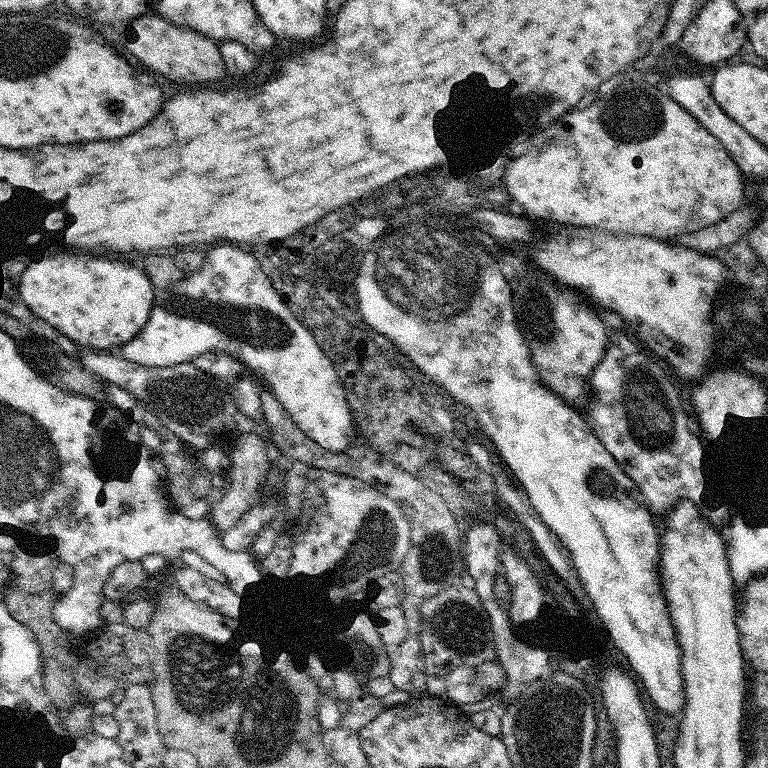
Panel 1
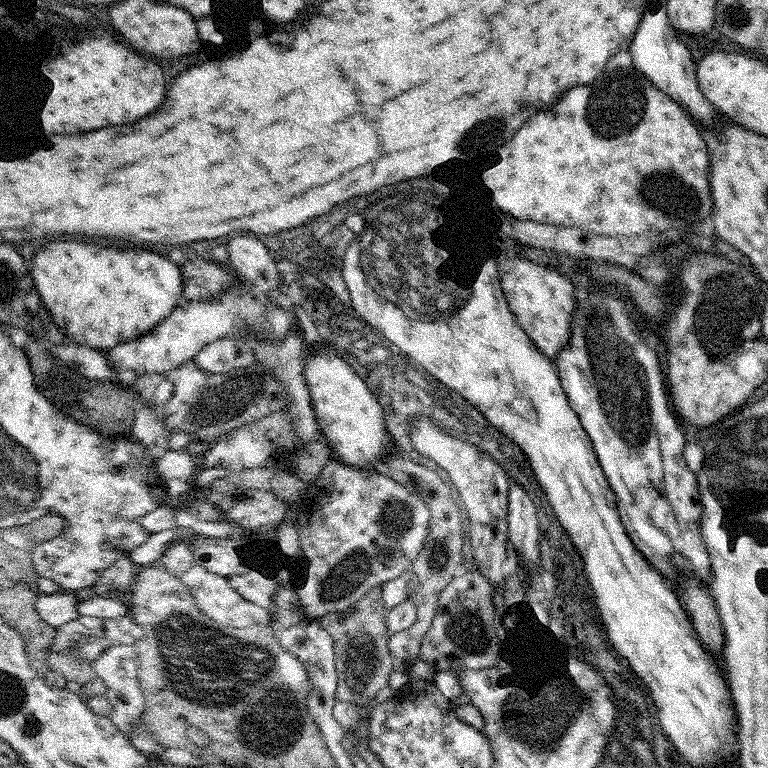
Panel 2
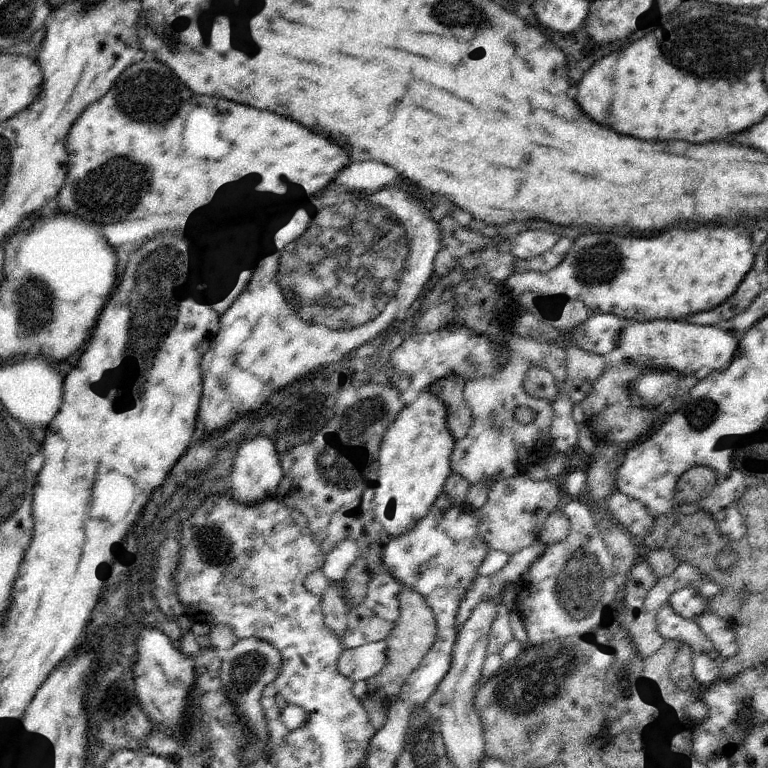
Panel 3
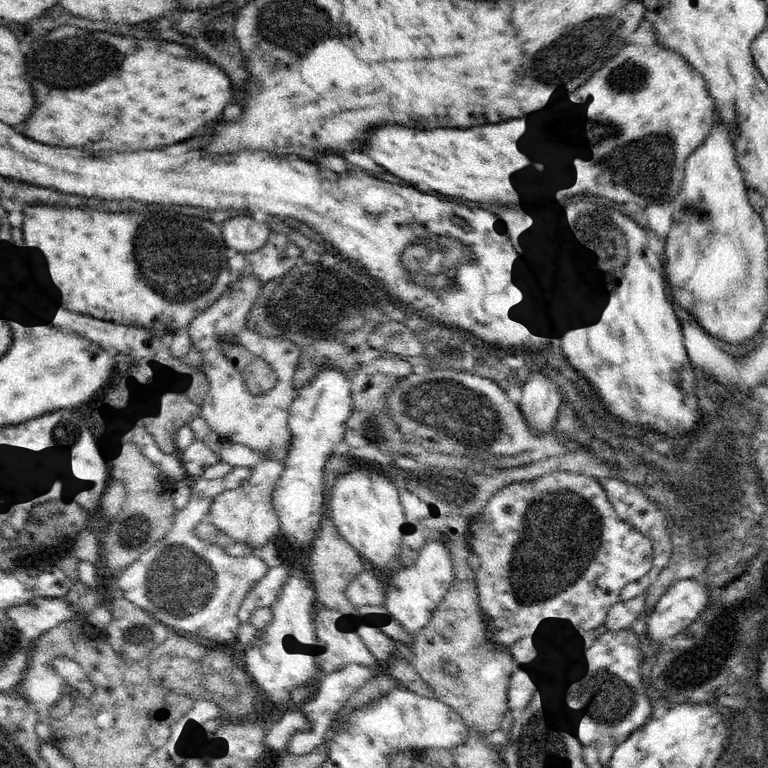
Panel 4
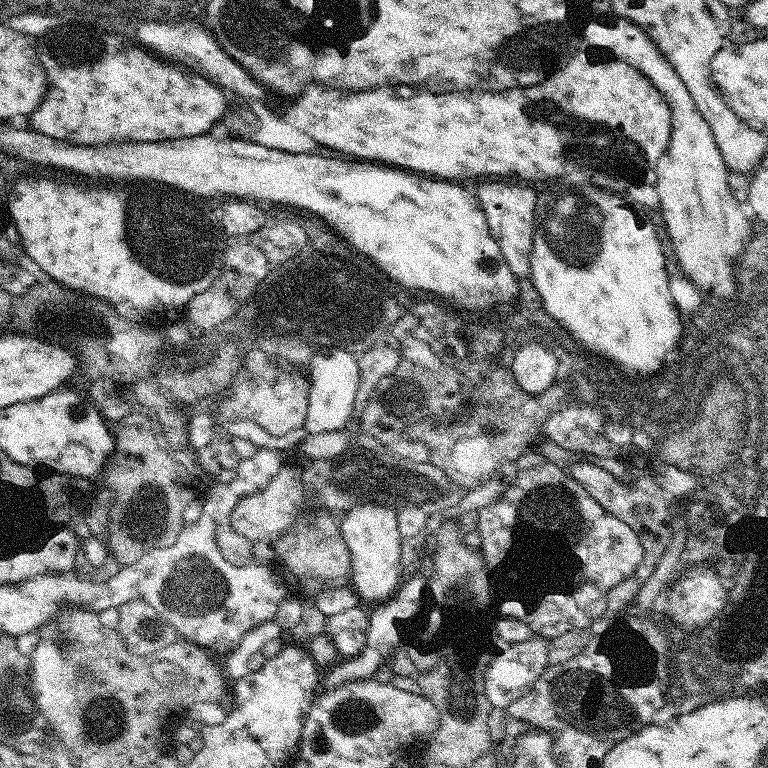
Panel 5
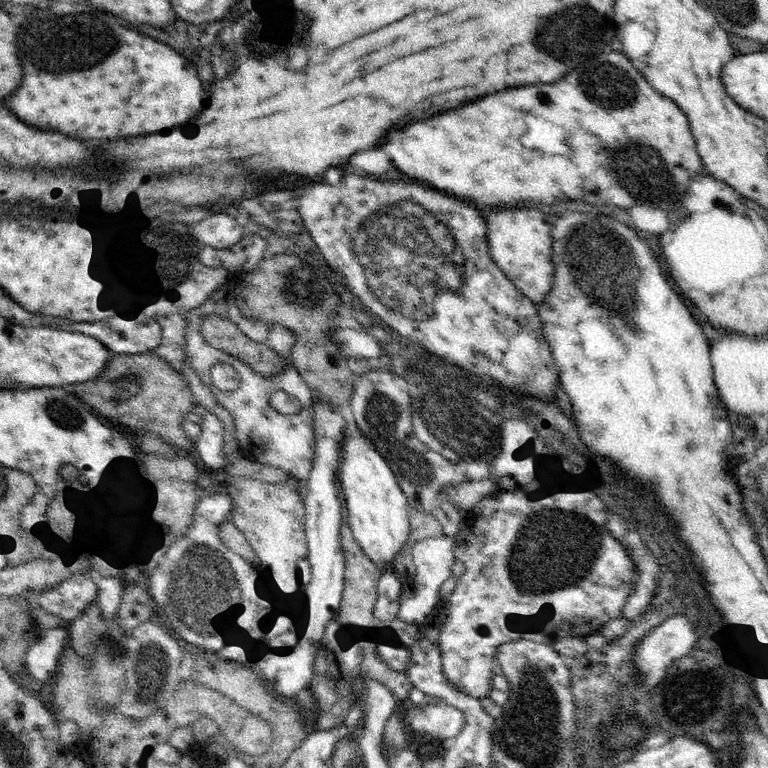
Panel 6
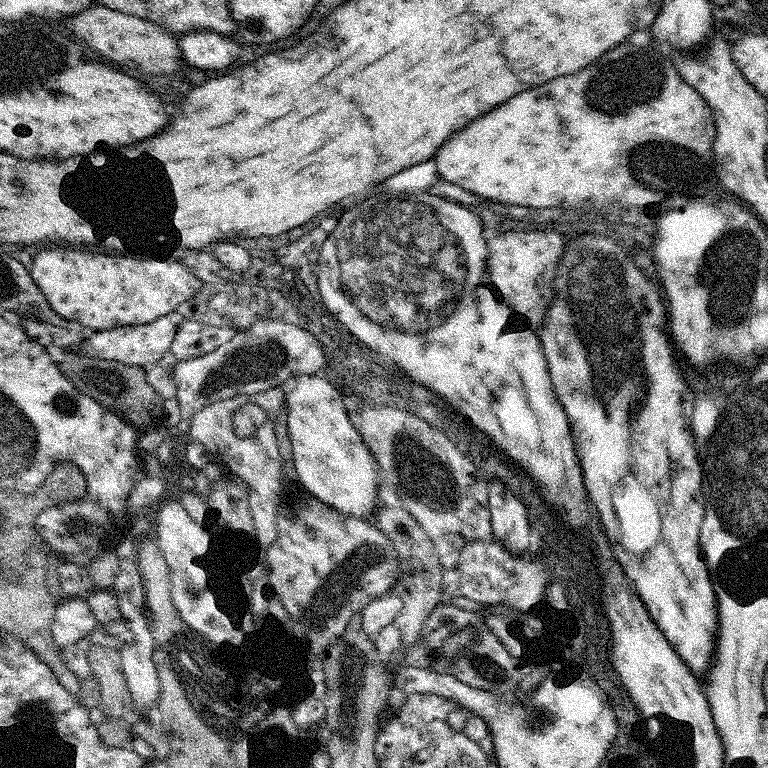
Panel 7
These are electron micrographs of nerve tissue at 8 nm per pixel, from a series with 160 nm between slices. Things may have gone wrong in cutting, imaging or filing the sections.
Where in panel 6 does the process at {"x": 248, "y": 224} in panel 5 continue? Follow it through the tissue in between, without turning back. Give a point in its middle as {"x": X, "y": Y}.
{"x": 220, "y": 231}

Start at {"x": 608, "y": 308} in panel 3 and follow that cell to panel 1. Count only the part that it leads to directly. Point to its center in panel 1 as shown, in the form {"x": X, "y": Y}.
{"x": 99, "y": 303}

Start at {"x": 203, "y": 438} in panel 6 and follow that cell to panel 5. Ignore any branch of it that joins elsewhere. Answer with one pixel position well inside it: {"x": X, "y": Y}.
{"x": 218, "y": 455}

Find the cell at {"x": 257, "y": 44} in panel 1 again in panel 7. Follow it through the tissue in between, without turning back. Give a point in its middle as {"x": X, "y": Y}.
{"x": 192, "y": 2}

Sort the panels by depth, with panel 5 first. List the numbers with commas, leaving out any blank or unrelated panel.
5, 4, 6, 3, 7, 2, 1

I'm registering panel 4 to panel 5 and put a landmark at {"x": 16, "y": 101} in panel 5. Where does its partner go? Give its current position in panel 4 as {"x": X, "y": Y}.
{"x": 20, "y": 117}

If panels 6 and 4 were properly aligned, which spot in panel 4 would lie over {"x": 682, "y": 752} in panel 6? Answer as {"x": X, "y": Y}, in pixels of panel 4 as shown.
{"x": 661, "y": 736}

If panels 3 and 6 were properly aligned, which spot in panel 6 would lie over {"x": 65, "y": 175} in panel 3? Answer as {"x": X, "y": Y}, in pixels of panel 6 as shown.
{"x": 705, "y": 170}

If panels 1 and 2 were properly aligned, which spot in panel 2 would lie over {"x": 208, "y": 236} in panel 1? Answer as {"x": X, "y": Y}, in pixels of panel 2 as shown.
{"x": 220, "y": 230}

